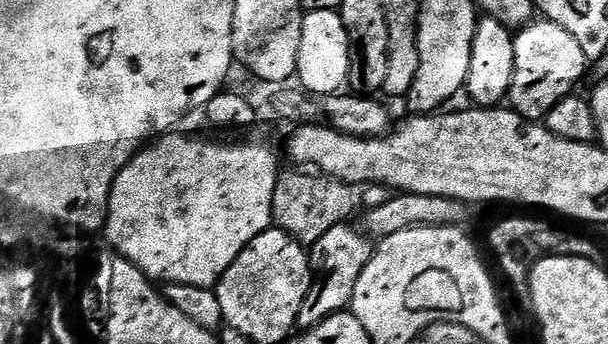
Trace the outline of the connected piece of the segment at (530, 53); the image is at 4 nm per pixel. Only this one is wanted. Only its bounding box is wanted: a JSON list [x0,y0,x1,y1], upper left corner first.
[507,20,590,123]

